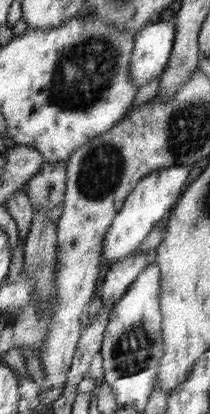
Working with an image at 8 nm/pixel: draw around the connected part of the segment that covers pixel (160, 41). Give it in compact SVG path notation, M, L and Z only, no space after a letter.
M176 16L173 18L173 21L151 24L135 34L135 50L129 69L139 88L167 69L177 36Z

